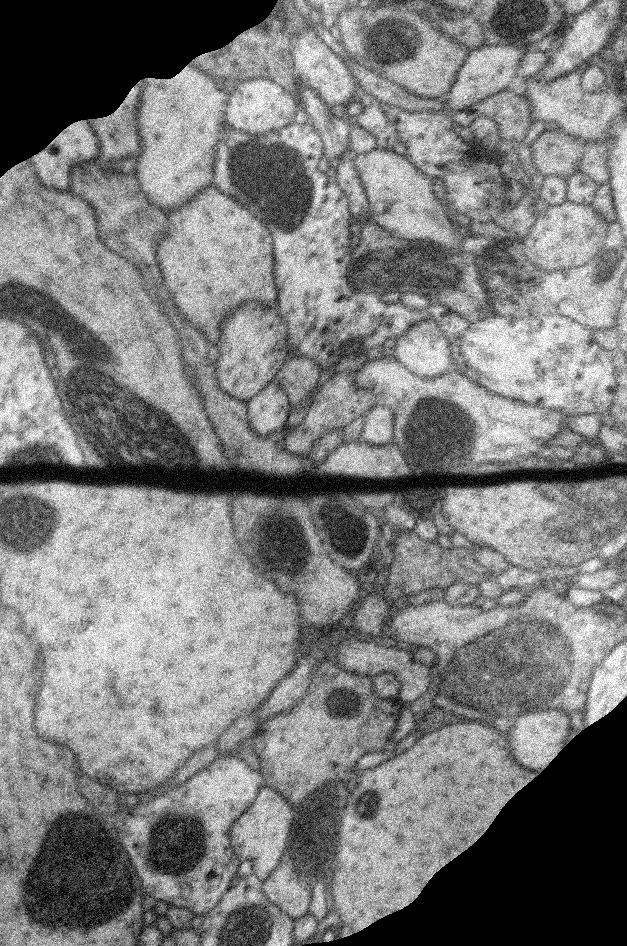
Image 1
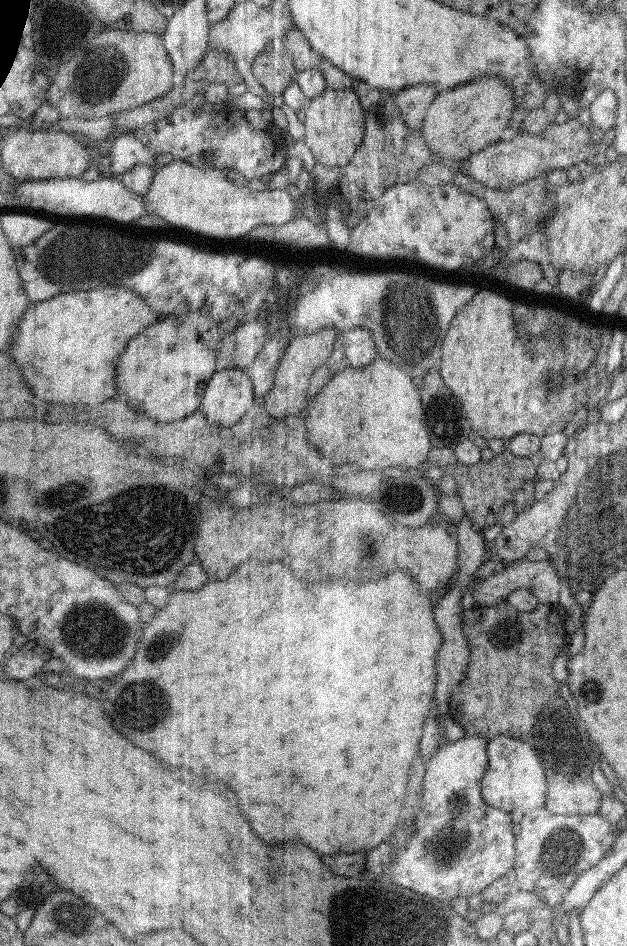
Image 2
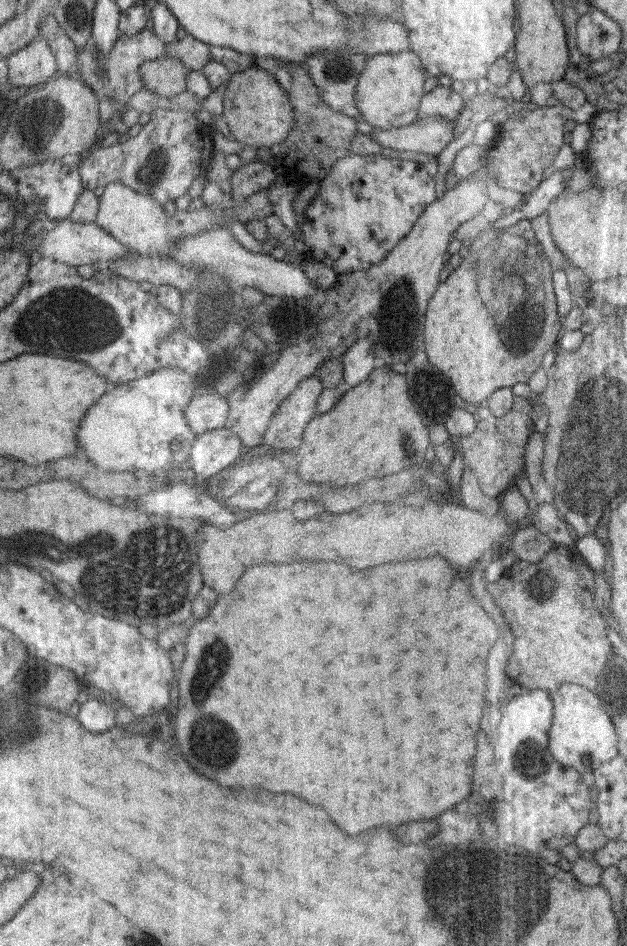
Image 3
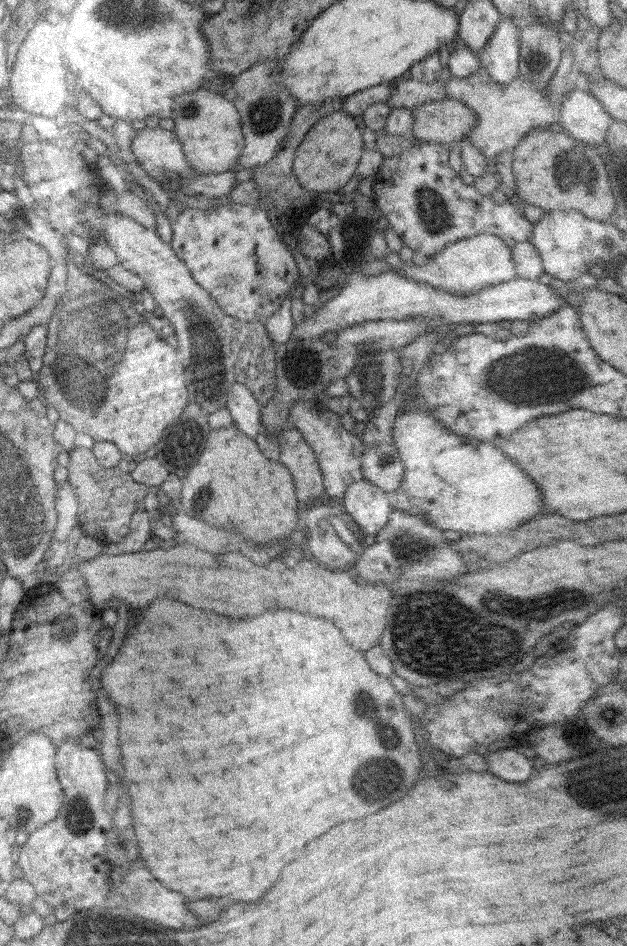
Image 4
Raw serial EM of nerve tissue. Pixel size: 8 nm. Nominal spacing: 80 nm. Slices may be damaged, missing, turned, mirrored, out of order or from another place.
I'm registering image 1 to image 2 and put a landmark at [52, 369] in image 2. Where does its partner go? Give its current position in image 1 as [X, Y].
[181, 252]

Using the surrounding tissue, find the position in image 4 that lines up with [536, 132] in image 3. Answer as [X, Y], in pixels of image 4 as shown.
[55, 170]

